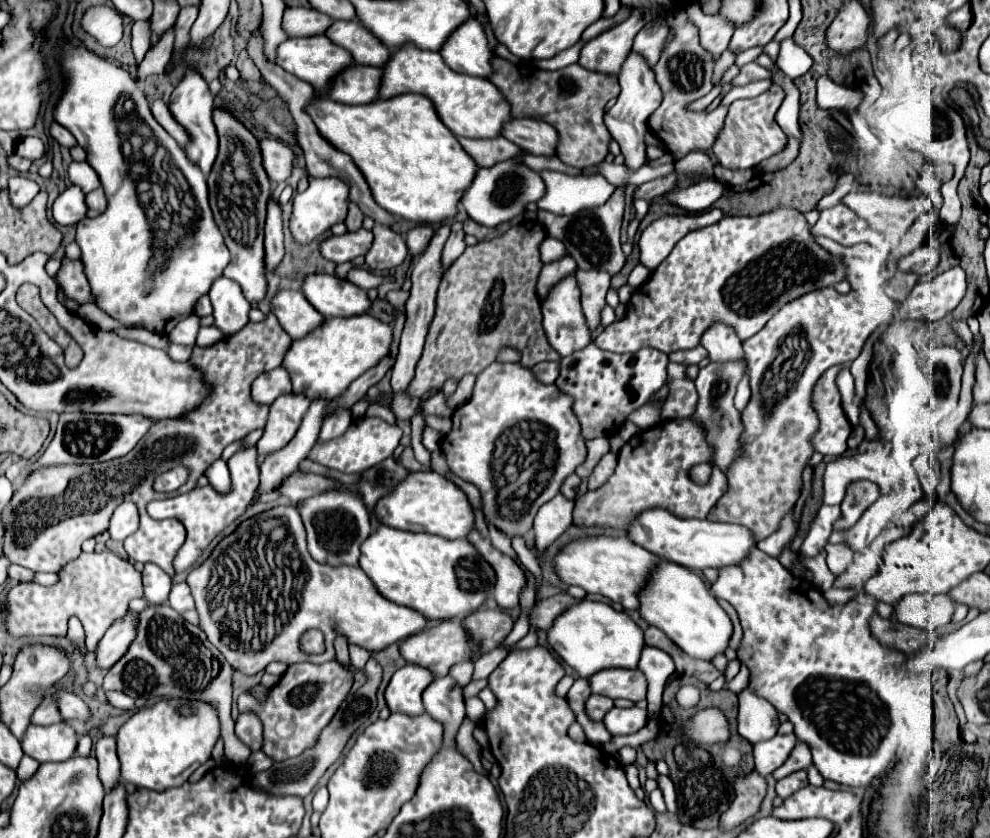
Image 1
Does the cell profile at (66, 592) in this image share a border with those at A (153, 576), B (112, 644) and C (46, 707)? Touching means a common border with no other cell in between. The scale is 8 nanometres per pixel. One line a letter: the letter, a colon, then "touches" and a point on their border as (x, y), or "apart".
A: touches (142, 584)
B: touches (110, 627)
C: apart

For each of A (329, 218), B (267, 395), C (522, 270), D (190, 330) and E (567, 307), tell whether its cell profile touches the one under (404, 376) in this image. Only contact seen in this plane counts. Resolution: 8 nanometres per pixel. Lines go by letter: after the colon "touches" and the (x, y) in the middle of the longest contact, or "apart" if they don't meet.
A: apart
B: apart
C: touches (424, 341)
D: apart
E: apart

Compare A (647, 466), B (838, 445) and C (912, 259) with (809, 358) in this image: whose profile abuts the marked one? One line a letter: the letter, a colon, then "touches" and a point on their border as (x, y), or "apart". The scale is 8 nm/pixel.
A: touches (721, 496)
B: touches (813, 406)
C: apart

